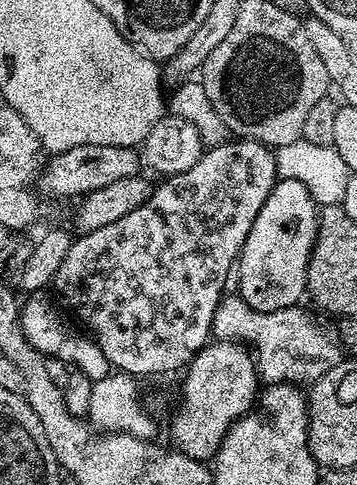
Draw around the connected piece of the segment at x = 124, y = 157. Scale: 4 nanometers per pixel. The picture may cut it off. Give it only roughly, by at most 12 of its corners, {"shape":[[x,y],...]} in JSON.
{"shape":[[79,145],[56,152],[35,187],[84,197],[139,171],[132,147]]}

